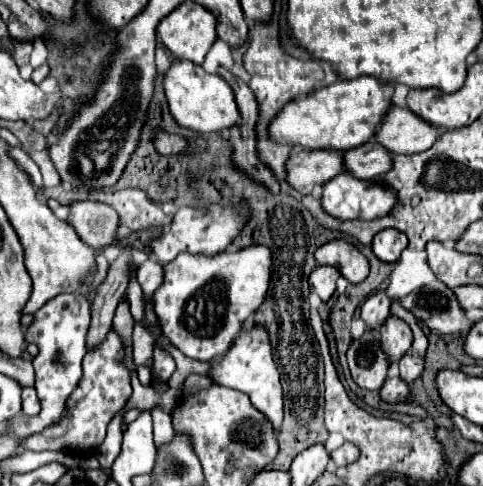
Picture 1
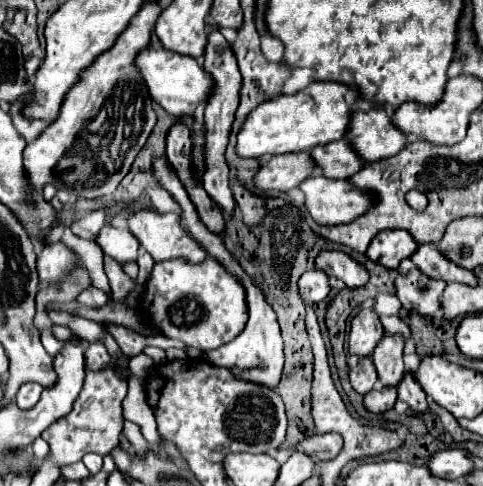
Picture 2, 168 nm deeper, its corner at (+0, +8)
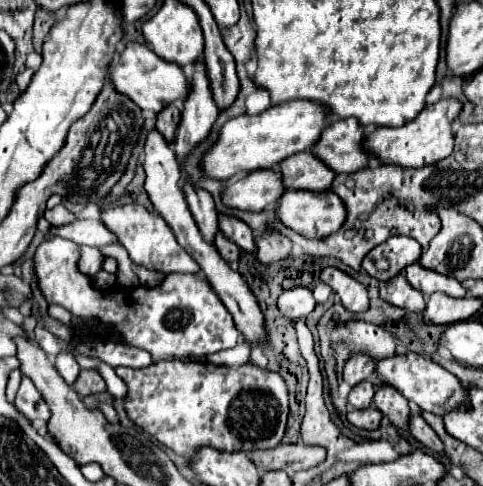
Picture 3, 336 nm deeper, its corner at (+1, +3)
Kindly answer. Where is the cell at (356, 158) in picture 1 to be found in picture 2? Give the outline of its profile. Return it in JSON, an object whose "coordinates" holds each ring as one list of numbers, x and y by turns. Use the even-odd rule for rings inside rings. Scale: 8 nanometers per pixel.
{"coordinates":[[345,138,319,146,317,150,311,150,309,154,317,162,317,166,323,170,323,174,333,180,337,178,347,180,353,174,357,174,359,168,365,166,361,156,355,152,355,148,351,148,351,144]]}

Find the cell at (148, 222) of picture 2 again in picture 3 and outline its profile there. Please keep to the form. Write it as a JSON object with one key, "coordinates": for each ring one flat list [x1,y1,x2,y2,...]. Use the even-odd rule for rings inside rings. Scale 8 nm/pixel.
{"coordinates":[[122,205,122,207,102,209,100,221,118,237,120,245,126,247,130,259,136,265,142,265,152,271,162,271,162,273,200,273,198,263,194,263,192,257,178,245,166,221,150,213,142,205]]}

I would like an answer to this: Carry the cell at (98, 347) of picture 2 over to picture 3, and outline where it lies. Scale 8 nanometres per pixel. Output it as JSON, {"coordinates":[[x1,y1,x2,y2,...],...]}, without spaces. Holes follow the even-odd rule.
{"coordinates":[[82,369,78,379,76,379,76,383,74,383,74,387,76,387,76,391,80,395,96,395,96,393,104,393,106,391,104,379,94,369,90,369,90,371]]}

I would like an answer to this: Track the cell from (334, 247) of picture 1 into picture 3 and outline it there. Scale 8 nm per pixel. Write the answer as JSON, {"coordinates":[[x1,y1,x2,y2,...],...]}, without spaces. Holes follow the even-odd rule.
{"coordinates":[[326,267,320,275,320,281,330,285,332,291,340,297,340,303,352,311,352,313,364,313,368,311,368,293,362,283,352,279,350,275,342,273,336,267]]}

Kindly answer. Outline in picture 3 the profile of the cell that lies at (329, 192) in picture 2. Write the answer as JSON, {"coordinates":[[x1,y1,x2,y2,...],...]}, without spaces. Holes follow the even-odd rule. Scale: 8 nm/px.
{"coordinates":[[282,193,276,209,278,219,306,239,326,239,342,227,346,211,338,195,322,193]]}

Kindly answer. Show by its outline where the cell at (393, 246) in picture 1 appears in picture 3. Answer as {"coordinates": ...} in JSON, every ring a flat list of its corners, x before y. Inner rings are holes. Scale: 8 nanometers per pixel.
{"coordinates":[[390,237,390,241,384,241,382,245,376,245,362,261,362,267,370,277,376,277,378,281,388,281,396,277,400,271,404,271,408,265,418,261,422,249,414,239,408,237],[386,259,388,269,378,269,376,261]]}

